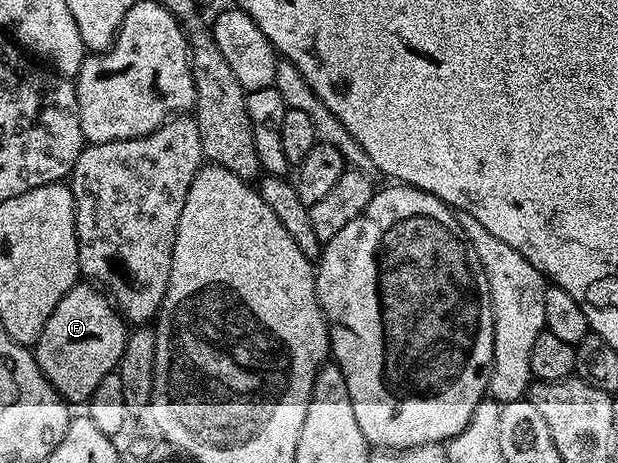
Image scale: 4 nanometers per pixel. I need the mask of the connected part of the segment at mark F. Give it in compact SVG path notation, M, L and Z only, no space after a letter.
M80 281L57 301L33 354L45 378L68 404L86 404L98 392L103 378L118 368L128 334L128 324L110 298L98 286Z

